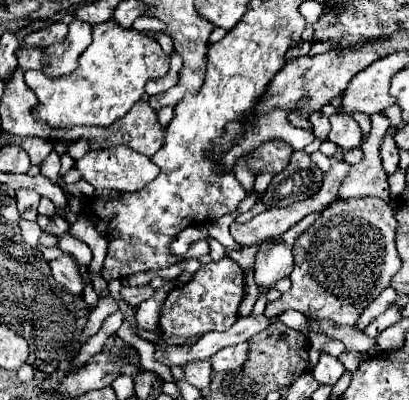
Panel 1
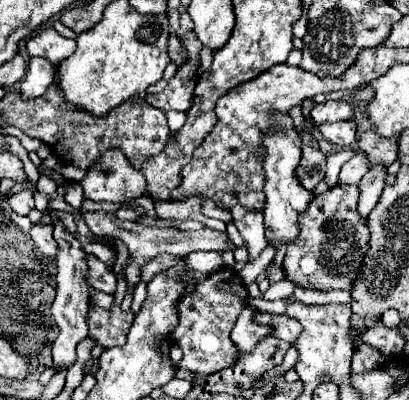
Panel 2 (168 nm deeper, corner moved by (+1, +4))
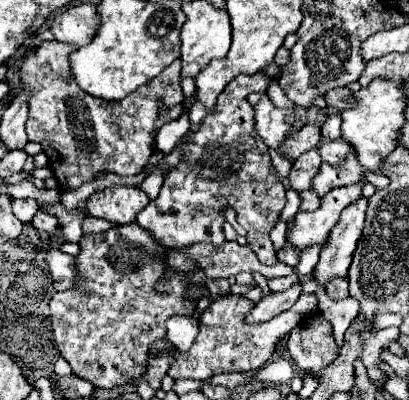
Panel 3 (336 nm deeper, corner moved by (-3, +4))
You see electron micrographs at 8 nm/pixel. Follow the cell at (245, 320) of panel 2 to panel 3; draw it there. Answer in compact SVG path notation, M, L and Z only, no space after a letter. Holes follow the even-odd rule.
M300 282L292 284L292 286L290 286L288 290L284 290L284 292L272 292L270 296L262 298L262 300L250 310L250 314L246 316L246 322L258 324L258 322L266 322L266 320L274 318L276 314L288 310L288 308L298 300L300 294L302 294L302 284L300 284Z

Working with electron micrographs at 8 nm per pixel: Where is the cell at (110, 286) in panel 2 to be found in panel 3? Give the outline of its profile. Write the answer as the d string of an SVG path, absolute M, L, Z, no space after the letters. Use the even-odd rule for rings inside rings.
M50 246L46 250L46 264L48 264L48 270L50 270L54 290L68 290L68 288L74 286L74 278L76 278L74 256L64 254L58 248Z

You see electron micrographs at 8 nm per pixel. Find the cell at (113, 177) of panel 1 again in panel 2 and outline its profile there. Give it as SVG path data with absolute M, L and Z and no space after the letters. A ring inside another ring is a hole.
M110 150L100 158L100 164L86 170L86 178L80 182L84 188L84 196L88 200L106 200L106 202L122 202L128 204L132 198L142 196L146 192L146 178L140 168L134 168L132 162L120 150Z

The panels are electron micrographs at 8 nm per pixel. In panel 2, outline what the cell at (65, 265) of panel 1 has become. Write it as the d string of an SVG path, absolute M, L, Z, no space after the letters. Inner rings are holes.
M32 226L30 236L36 244L36 248L40 248L40 252L44 252L44 256L56 260L56 252L58 252L58 244L52 236L52 226Z

